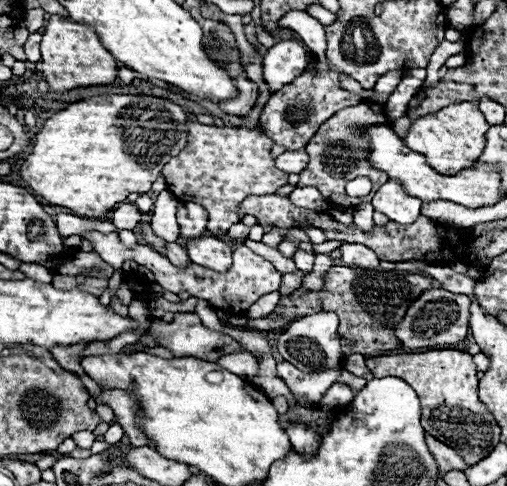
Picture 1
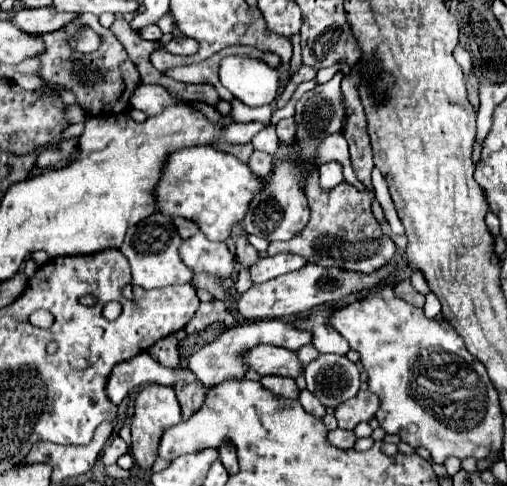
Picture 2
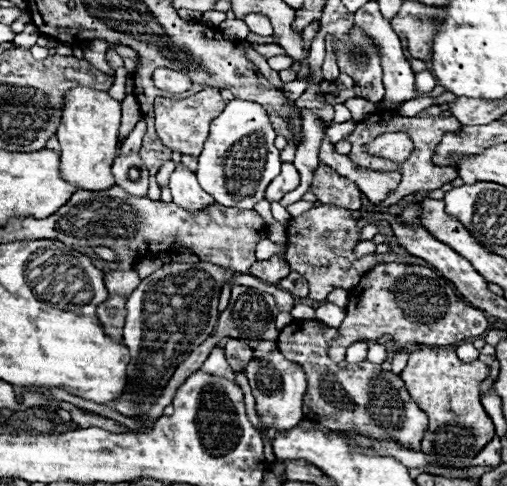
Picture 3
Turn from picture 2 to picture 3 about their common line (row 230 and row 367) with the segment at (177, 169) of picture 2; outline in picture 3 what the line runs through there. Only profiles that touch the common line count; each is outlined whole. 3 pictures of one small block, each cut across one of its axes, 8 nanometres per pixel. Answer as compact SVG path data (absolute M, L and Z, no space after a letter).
M214 348L210 352L210 356L206 358L202 370L204 372L210 372L210 374L216 374L216 376L224 376L224 378L228 378L228 380L234 382L234 370L228 366L222 348Z

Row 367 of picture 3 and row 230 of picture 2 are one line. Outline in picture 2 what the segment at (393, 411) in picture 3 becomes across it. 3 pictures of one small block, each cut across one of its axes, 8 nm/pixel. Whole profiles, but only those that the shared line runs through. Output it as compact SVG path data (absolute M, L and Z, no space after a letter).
M312 170L304 184L304 194L310 206L310 220L306 228L296 234L288 242L272 242L268 248L268 256L278 252L290 252L302 256L310 264L326 266L326 268L344 268L348 272L370 274L382 268L396 252L396 244L382 234L376 218L372 216L370 202L372 194L368 190L358 192L352 184L342 182L334 190L324 192L318 186L318 170Z

